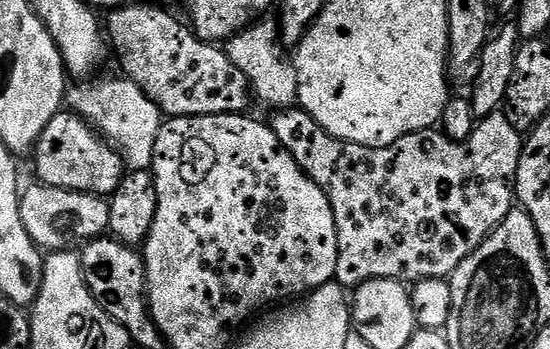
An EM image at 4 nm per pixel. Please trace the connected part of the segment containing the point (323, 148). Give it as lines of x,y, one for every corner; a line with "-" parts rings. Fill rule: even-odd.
298,106
276,111
272,116
275,117
270,117
269,123
273,134
277,134
277,142
281,142
281,146
285,146
285,150
289,150
289,154
293,154
297,166
301,166
305,175
310,176
313,182
317,182
317,186
321,186
321,190
329,198
329,206
333,210
333,218
337,226
337,270
335,271
334,283
342,284
344,289
354,290
370,280
414,282
416,280
428,280
429,278
437,278
438,280
449,278
455,273
457,266
461,266
461,262
465,262
465,258
469,258
469,254
473,254
473,250
477,250
481,246
481,242
485,242
487,235
498,224
503,223
503,219
510,214
513,205
516,203
515,179
517,178
517,166
521,162
521,154
523,153
524,137
509,122
506,111
500,110
482,117
476,123
473,134
462,142
453,142
441,130
426,128
420,132
405,134
405,138
401,138
384,148
357,146
345,142
341,138
333,138
333,134
325,131
308,112
303,111

